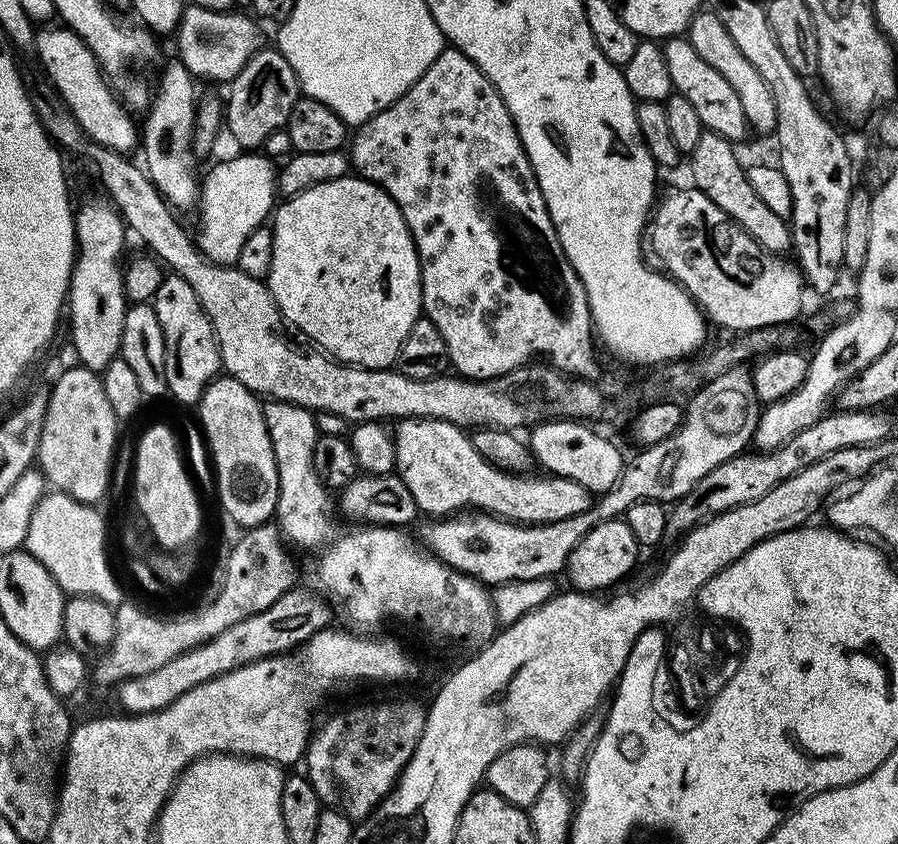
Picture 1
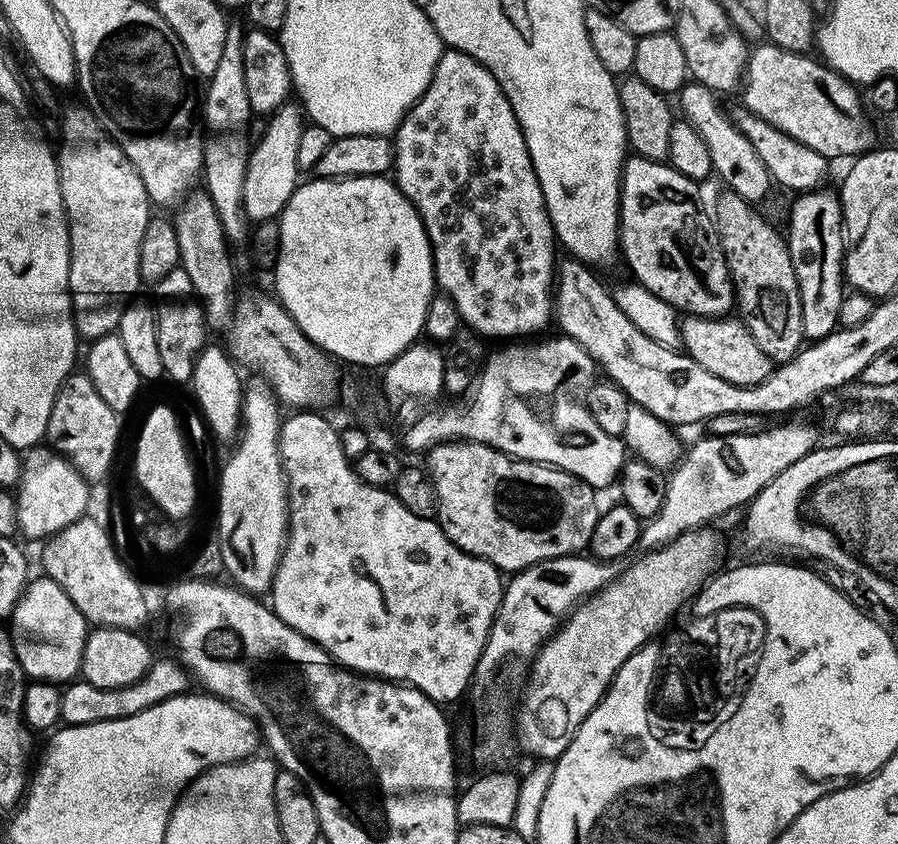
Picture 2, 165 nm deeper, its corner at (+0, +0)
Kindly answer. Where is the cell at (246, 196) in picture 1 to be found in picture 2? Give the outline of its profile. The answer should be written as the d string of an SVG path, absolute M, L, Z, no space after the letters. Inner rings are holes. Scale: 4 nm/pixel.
M285 102L281 108L271 113L268 129L260 140L260 145L253 147L248 154L246 178L244 179L244 215L249 221L276 220L283 212L288 200L298 187L298 138L306 126L305 113L296 102Z

